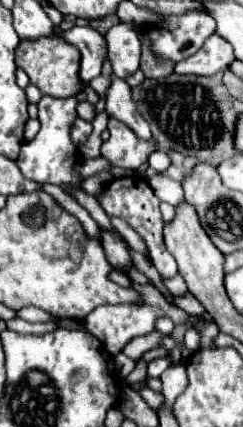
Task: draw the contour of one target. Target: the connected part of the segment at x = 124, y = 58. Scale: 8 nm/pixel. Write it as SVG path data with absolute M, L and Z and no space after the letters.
M117 24L107 32L107 48L109 48L109 62L113 66L115 76L129 76L139 68L141 56L141 42L137 38L135 24Z

